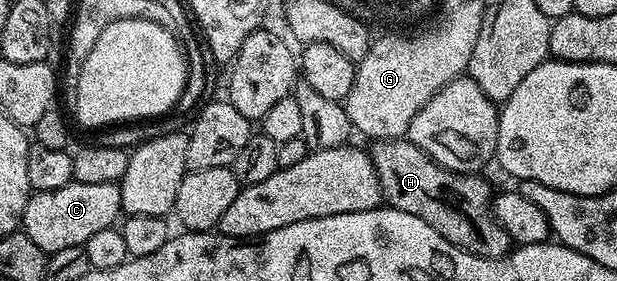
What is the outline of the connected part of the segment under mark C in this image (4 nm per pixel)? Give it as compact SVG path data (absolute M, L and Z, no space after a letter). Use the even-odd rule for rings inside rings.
M72 181L64 188L56 188L52 192L31 193L22 213L20 230L28 236L28 240L32 240L32 244L36 244L36 248L49 256L64 248L85 246L88 236L114 226L121 214L119 183L84 184Z

